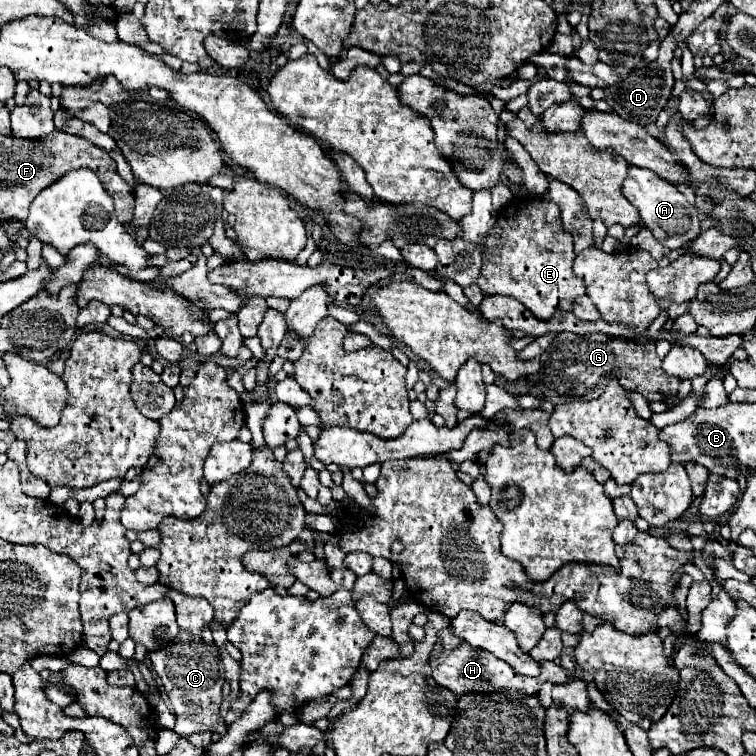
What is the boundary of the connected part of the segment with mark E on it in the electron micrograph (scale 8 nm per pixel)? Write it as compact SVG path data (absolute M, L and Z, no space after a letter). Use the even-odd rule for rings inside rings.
M526 198L508 204L498 212L496 226L482 244L488 250L478 278L484 294L512 296L540 320L550 320L558 310L572 310L574 300L586 294L582 280L572 270L576 256L572 236L562 228L560 210L554 202Z

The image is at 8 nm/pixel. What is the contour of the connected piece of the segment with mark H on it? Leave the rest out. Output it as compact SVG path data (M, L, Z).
M438 638L432 652L430 652L430 668L432 668L432 678L452 690L454 694L466 694L466 692L496 692L496 690L522 690L522 692L538 692L540 686L544 682L552 682L552 684L562 684L568 680L566 670L558 664L558 662L542 662L542 674L536 678L528 678L522 676L518 672L514 672L504 660L498 660L494 654L486 652L486 650L474 650L470 644L466 644L464 640L460 642L460 646L456 646L452 650L452 654L444 652L444 644Z

